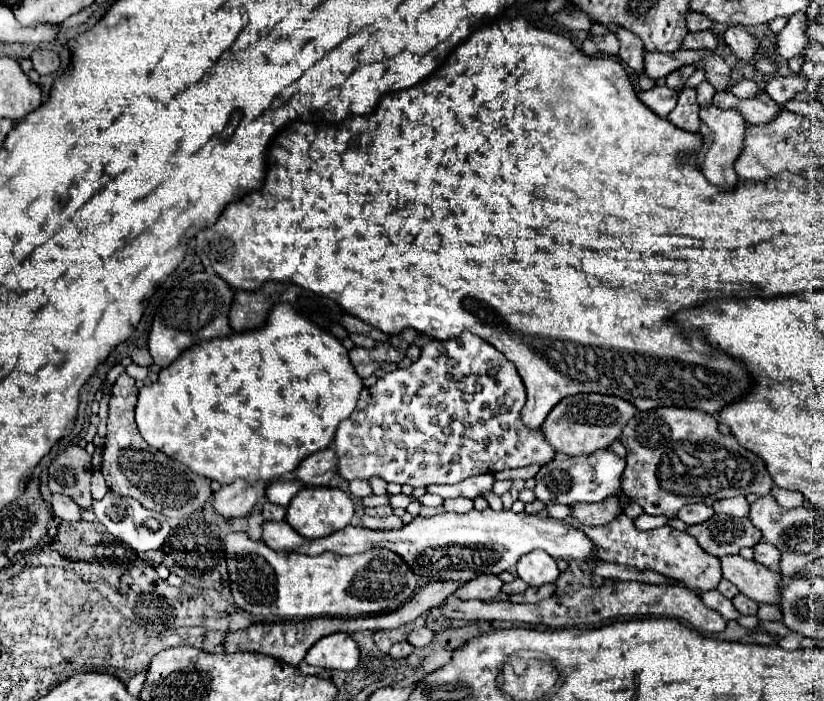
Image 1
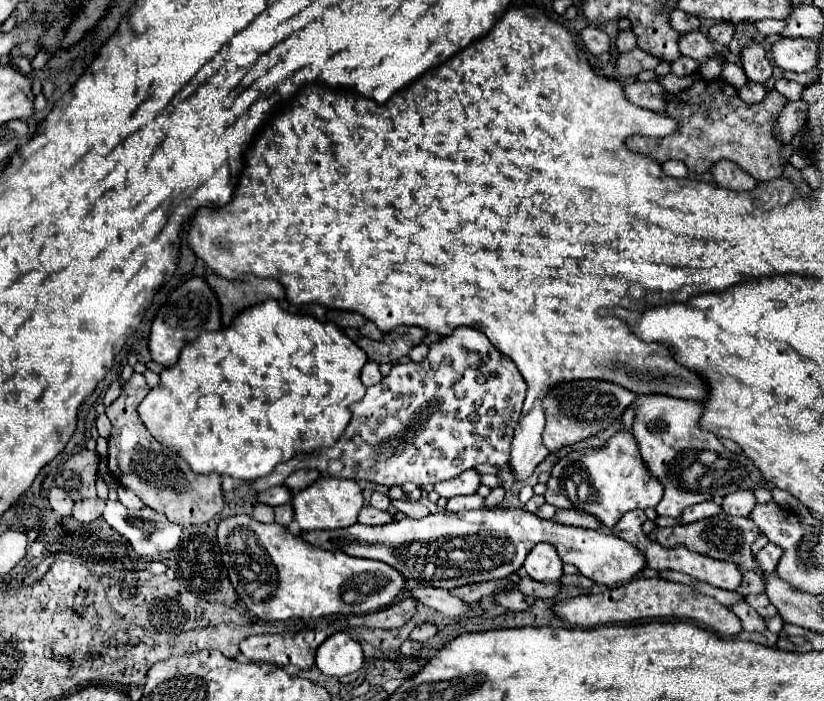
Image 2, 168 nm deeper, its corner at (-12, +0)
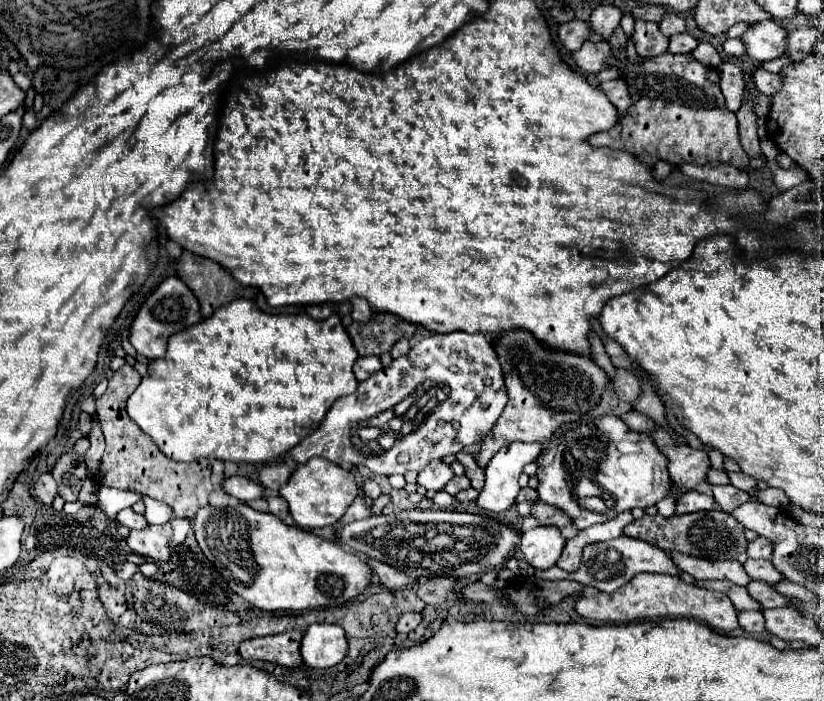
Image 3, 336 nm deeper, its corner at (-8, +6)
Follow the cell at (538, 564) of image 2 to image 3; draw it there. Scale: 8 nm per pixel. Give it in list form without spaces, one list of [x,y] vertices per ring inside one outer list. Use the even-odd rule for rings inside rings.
[[[539,525],[535,529],[523,531],[519,547],[525,555],[525,561],[531,567],[549,569],[561,557],[565,543],[567,543],[567,539],[561,535],[561,531],[557,527]]]

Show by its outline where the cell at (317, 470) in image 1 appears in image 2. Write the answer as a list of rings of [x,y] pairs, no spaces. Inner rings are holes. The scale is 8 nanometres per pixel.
[[[297,469],[295,473],[291,473],[287,477],[285,487],[289,487],[291,491],[303,491],[311,483],[315,483],[317,479],[319,479],[319,471],[315,471],[315,469]]]

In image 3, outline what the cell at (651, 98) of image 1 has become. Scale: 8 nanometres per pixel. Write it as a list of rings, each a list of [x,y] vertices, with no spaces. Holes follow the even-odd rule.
[[[613,79],[613,81],[601,83],[599,89],[609,97],[609,101],[615,105],[615,109],[619,113],[625,113],[627,105],[631,105],[631,99],[629,99],[629,93],[627,93],[627,85],[623,85],[623,81]]]

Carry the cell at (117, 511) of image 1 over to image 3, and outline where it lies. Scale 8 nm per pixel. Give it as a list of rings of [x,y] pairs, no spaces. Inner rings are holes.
[[[151,525],[149,529],[143,531],[131,531],[127,537],[127,545],[133,553],[159,563],[159,561],[169,561],[169,537],[171,537],[171,527],[165,525]]]

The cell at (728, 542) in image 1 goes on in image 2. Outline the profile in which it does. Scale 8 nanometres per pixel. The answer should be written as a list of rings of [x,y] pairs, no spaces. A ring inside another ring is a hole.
[[[719,513],[711,519],[703,519],[703,521],[695,521],[695,523],[689,523],[689,525],[677,525],[677,527],[667,527],[667,529],[661,529],[657,527],[649,537],[651,539],[657,539],[661,545],[665,547],[673,547],[673,545],[685,545],[689,547],[691,551],[697,551],[697,553],[703,553],[703,555],[709,555],[713,559],[719,559],[719,561],[731,561],[735,563],[737,567],[749,571],[749,569],[755,569],[755,561],[753,561],[753,555],[751,555],[751,543],[761,535],[759,527],[749,519],[749,517],[731,517],[731,515],[725,515],[725,513]]]

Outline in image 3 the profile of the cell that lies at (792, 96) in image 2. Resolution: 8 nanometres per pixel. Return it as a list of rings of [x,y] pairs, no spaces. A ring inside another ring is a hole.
[[[757,67],[757,69],[753,71],[753,77],[755,77],[755,87],[757,87],[761,93],[765,93],[767,97],[775,95],[777,89],[779,89],[779,85],[781,85],[779,75],[773,75],[773,73],[769,73],[769,71],[761,69],[761,67]]]

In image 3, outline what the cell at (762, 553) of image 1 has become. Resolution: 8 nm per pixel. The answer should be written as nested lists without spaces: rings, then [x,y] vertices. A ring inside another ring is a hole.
[[[757,537],[747,547],[747,555],[753,557],[753,559],[769,559],[771,553],[773,553],[773,545],[765,537]]]

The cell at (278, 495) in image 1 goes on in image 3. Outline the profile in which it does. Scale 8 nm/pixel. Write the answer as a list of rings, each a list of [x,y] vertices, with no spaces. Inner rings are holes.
[[[227,477],[227,479],[223,479],[221,489],[227,495],[231,495],[243,503],[263,497],[263,491],[265,491],[257,481],[251,481],[247,477]]]

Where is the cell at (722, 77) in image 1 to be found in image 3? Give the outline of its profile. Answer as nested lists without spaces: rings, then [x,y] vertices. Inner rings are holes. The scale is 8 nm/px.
[[[665,13],[663,15],[663,19],[659,21],[659,29],[661,29],[661,33],[663,35],[667,35],[667,37],[671,37],[671,35],[675,35],[675,33],[683,33],[685,31],[685,19],[683,17],[679,17],[679,15],[675,15],[675,13]]]

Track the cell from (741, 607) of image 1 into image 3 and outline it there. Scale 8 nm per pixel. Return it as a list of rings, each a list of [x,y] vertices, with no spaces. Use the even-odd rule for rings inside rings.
[[[751,581],[747,585],[749,593],[753,599],[757,599],[763,609],[771,609],[771,607],[787,607],[789,605],[789,599],[783,597],[781,593],[777,593],[771,585],[767,585],[765,581]]]

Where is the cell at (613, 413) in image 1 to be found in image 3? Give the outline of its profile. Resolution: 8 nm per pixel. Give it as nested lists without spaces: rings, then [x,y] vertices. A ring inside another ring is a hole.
[[[525,329],[505,331],[493,345],[507,387],[507,405],[497,419],[491,435],[483,437],[479,443],[477,465],[485,469],[489,459],[507,443],[513,441],[541,441],[545,443],[559,427],[575,423],[591,411],[603,395],[609,379],[601,367],[597,367],[589,357],[557,351],[543,345],[533,333]]]

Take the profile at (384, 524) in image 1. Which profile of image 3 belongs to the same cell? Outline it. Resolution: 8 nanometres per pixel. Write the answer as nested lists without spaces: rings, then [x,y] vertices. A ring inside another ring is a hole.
[[[359,493],[357,499],[351,503],[351,507],[345,511],[345,515],[339,519],[339,523],[347,525],[347,523],[353,523],[357,519],[365,519],[365,517],[369,517],[369,507],[363,501],[363,493]]]

